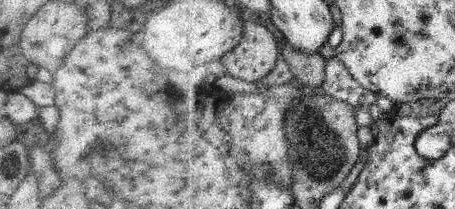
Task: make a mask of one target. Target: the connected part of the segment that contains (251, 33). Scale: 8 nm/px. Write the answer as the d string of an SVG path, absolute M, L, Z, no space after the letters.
M245 23L242 36L244 39L224 56L218 70L258 84L275 70L283 56L282 49L275 34L260 23Z

